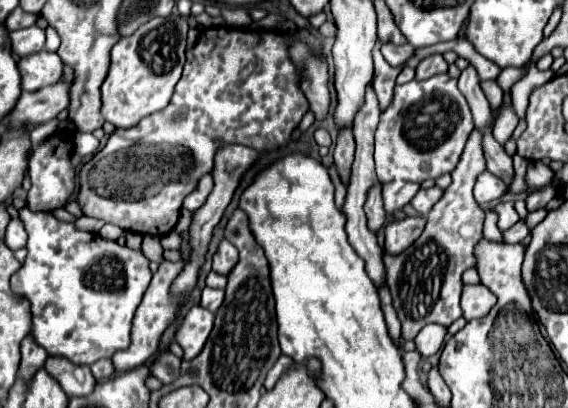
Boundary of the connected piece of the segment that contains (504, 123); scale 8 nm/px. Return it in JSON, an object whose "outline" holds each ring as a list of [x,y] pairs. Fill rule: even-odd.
{"outline":[[[506,92],[506,94],[504,94],[504,106],[502,106],[500,116],[498,116],[496,124],[494,124],[492,136],[494,136],[494,138],[498,138],[498,142],[504,146],[504,144],[508,142],[508,138],[512,136],[512,132],[514,132],[516,124],[518,124],[518,118],[516,118],[516,116],[514,116],[514,112],[512,112],[510,92]]]}

